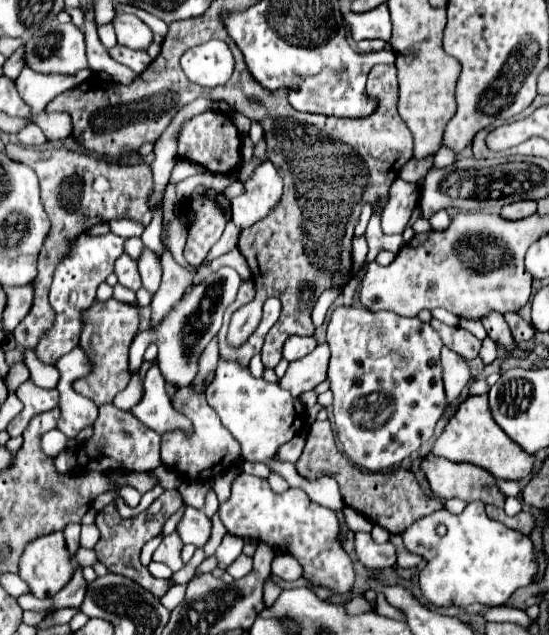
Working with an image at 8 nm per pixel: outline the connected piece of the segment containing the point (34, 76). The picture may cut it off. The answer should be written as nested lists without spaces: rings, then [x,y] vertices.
[[[23,67],[21,75],[17,77],[17,91],[19,95],[33,107],[31,115],[37,115],[45,109],[49,101],[57,95],[79,86],[91,76],[89,69],[77,72],[75,75],[47,75],[33,71],[31,67]]]

